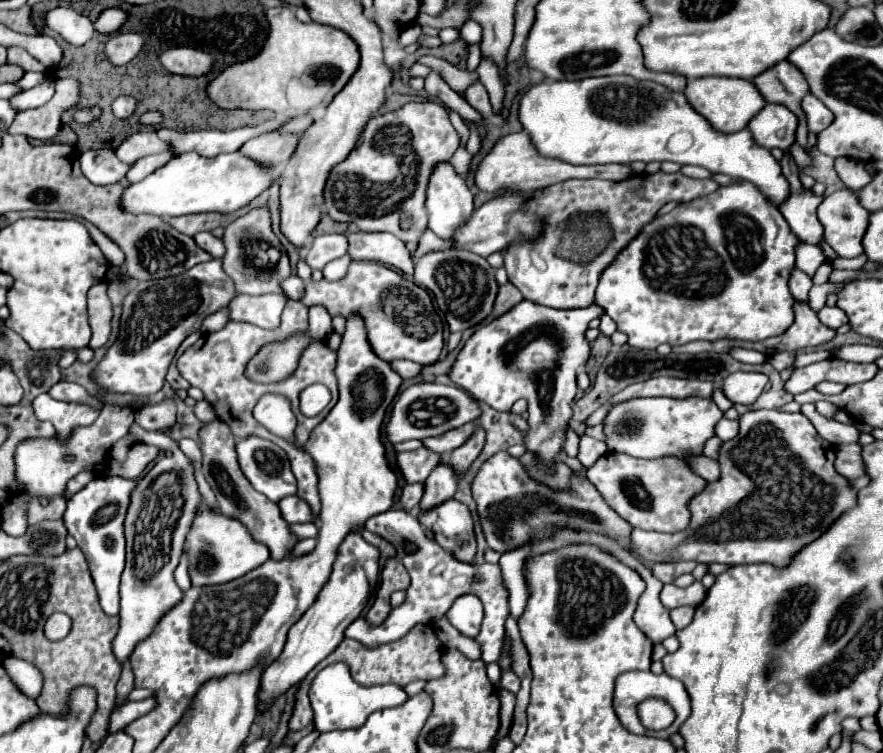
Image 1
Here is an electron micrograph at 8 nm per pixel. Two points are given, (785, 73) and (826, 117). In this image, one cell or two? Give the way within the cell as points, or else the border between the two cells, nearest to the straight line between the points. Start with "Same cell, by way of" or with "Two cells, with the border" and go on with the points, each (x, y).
Two cells, with the border (809, 132), (807, 118), (802, 110), (801, 103), (804, 96), (810, 93)

